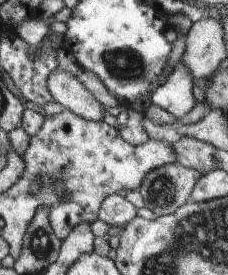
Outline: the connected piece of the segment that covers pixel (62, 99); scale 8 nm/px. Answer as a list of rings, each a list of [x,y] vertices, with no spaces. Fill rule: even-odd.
[[[58,68],[52,70],[46,80],[46,91],[53,102],[74,115],[93,122],[102,120],[103,107],[73,75]]]

